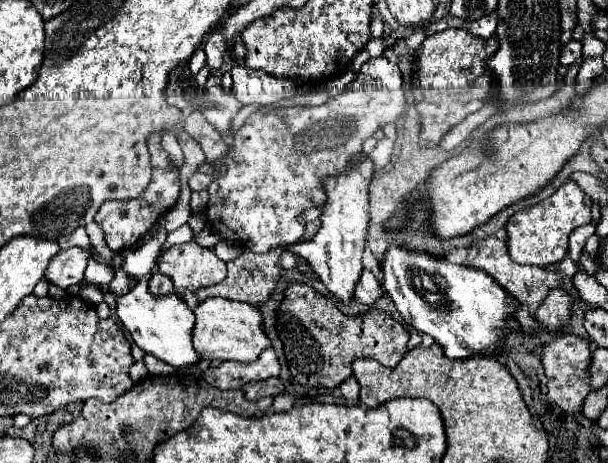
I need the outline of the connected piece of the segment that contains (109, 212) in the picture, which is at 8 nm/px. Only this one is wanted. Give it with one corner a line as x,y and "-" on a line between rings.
151,134
147,138
147,146
149,146
149,154
151,154
151,166
153,166
153,176
149,186
145,188
145,192
141,194
141,198
135,200
123,200
123,202
105,202
99,212
95,214
95,222
103,228
105,234
105,242
113,252
121,252
125,248
129,248
131,244
135,244
143,234
147,234
147,230
151,230
151,226
155,226
155,222
169,212
181,194
181,182
179,182
179,170
171,170
171,158
169,154
163,150
161,146
161,134

